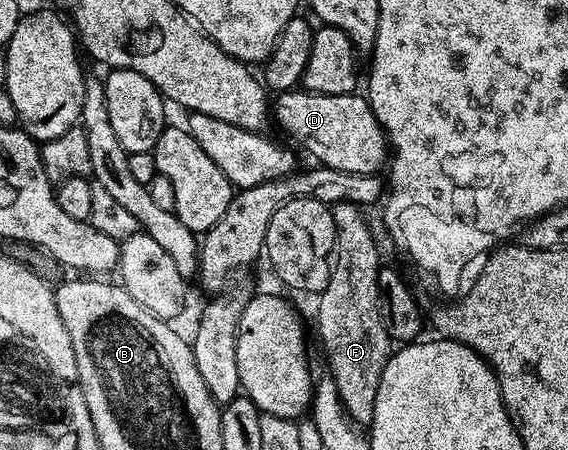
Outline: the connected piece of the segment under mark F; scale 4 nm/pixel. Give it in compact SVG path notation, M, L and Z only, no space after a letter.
M336 202L331 207L333 211L333 227L335 228L335 240L333 241L333 256L329 267L329 279L327 280L327 288L322 290L317 302L317 334L321 337L321 346L325 349L325 358L329 361L328 377L332 378L335 388L339 392L339 400L343 404L346 414L351 416L351 420L356 422L362 428L368 428L373 424L375 416L375 395L379 393L379 380L383 376L383 368L387 364L390 354L395 349L395 343L390 338L387 328L383 328L383 320L379 317L379 304L377 299L381 297L381 286L378 284L379 276L381 275L381 265L383 259L377 255L377 242L373 239L373 230L369 227L369 222L365 219L366 211L362 207L356 206L353 202Z

